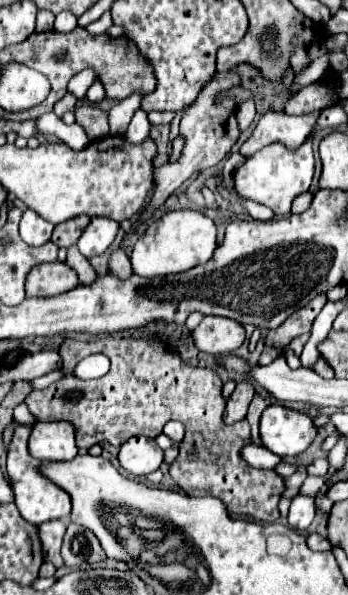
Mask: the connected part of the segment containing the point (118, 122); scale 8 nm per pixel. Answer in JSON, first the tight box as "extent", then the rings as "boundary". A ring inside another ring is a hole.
{"extent":[108,94,142,134],"boundary":[[[132,94],[130,98],[118,102],[108,110],[108,124],[110,124],[110,134],[124,134],[134,112],[140,108],[140,98],[142,94]]]}

